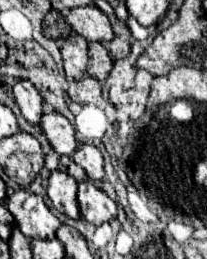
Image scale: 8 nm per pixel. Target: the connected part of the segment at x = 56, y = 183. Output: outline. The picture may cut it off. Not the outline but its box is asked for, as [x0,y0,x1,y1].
[48,171,80,219]

